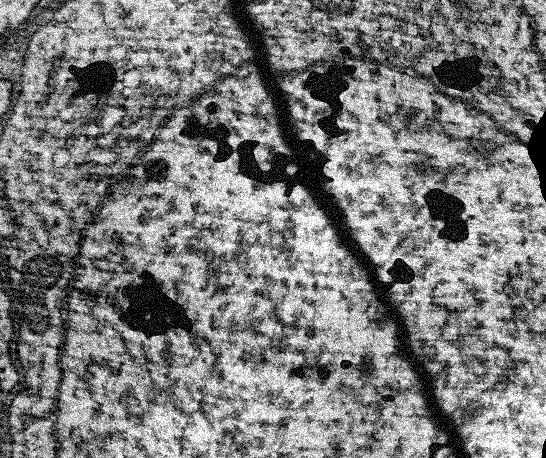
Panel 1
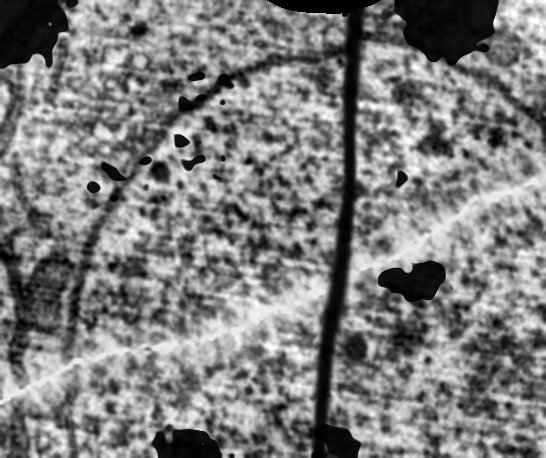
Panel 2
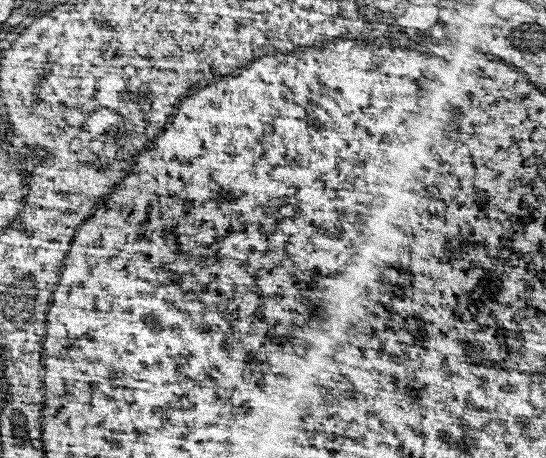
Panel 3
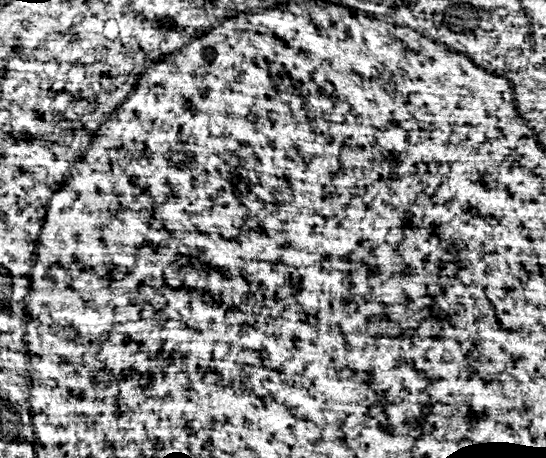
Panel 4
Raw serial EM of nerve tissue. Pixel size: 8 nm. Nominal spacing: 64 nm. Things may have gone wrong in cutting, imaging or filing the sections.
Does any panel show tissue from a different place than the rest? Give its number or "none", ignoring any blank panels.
none

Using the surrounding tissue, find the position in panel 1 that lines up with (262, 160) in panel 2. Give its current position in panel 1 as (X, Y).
(266, 150)

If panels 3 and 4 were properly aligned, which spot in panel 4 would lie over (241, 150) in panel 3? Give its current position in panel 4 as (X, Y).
(201, 107)

